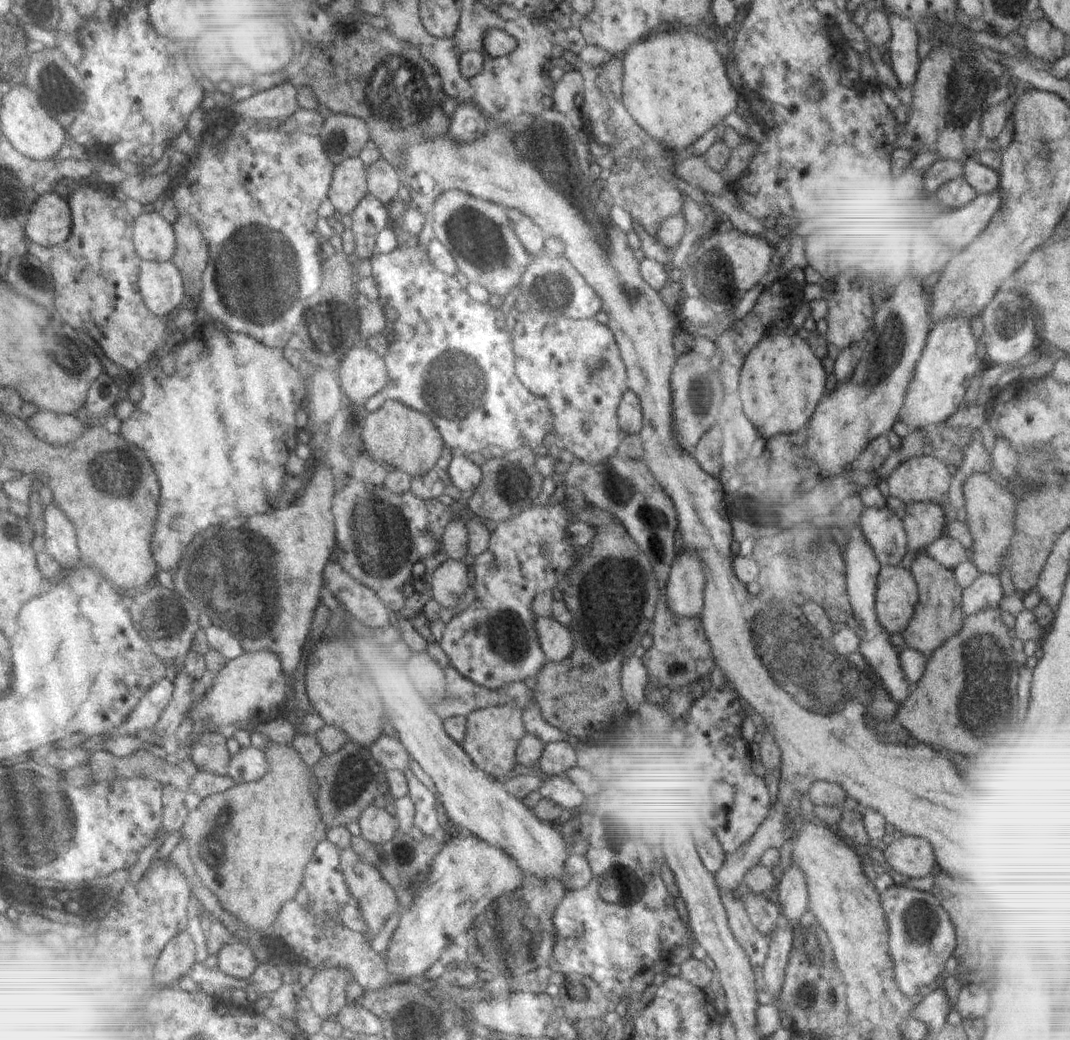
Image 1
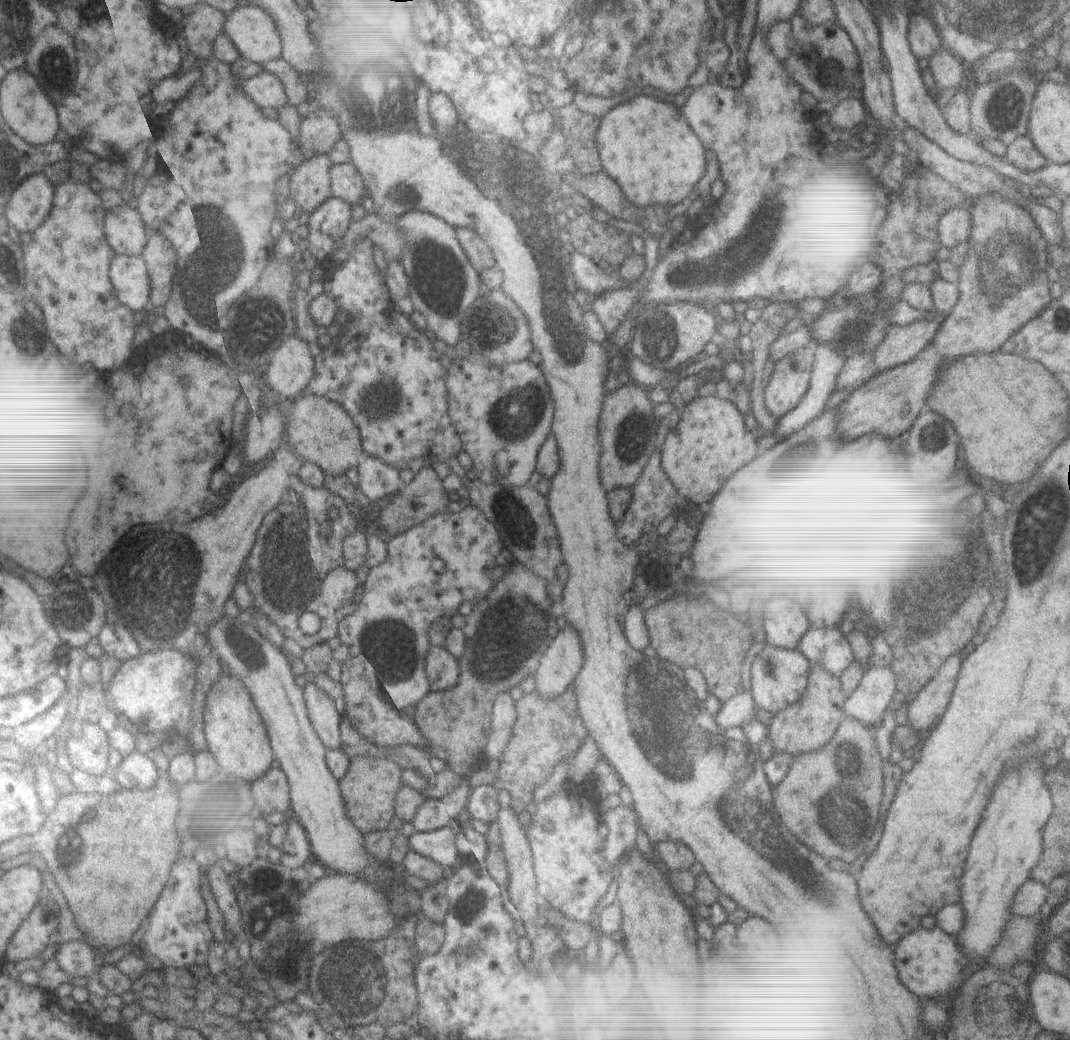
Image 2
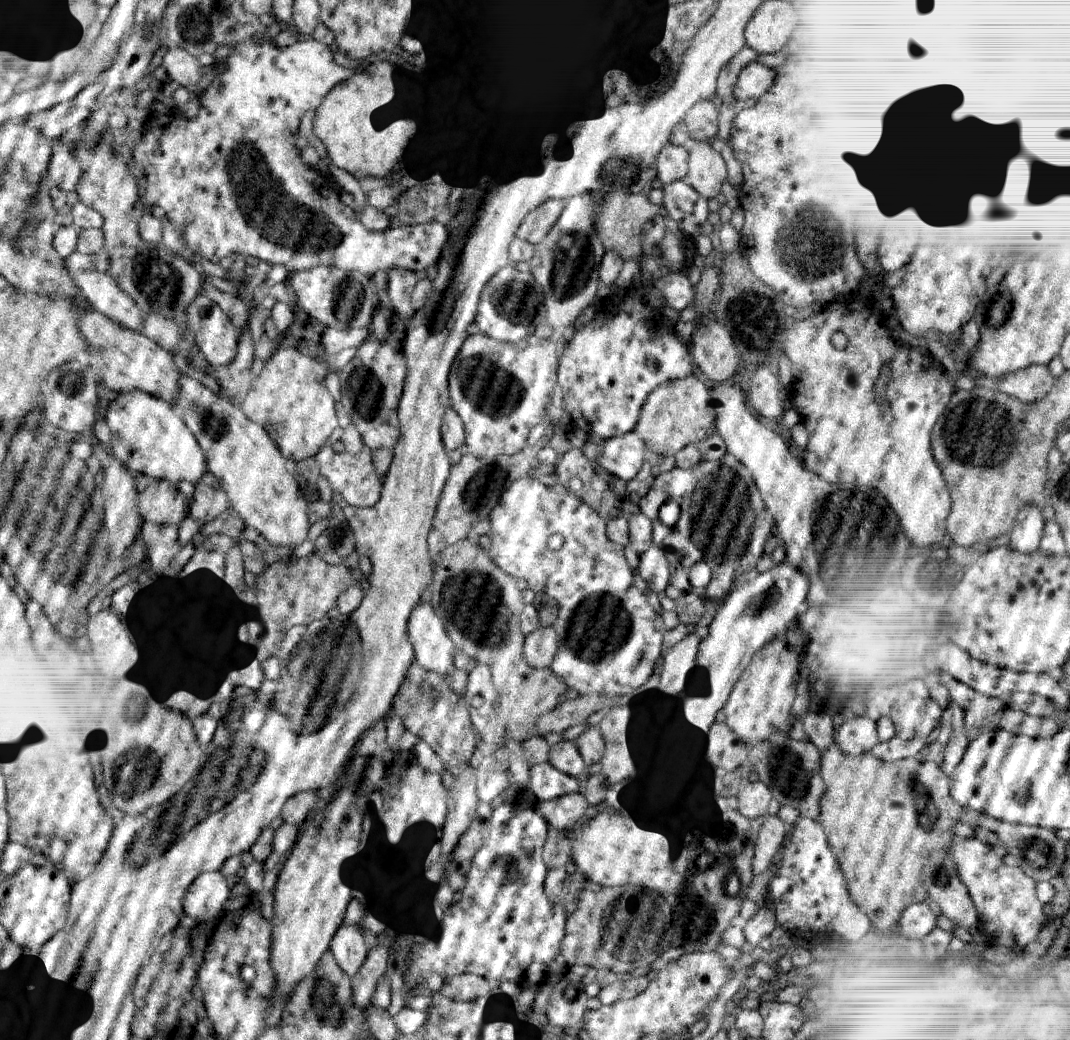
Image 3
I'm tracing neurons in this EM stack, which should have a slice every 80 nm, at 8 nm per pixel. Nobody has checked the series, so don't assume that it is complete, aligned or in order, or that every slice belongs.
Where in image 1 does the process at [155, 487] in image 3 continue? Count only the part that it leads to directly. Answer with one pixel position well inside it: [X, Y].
[921, 480]

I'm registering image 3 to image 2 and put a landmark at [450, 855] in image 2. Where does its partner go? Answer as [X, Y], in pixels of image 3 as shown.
[542, 796]

